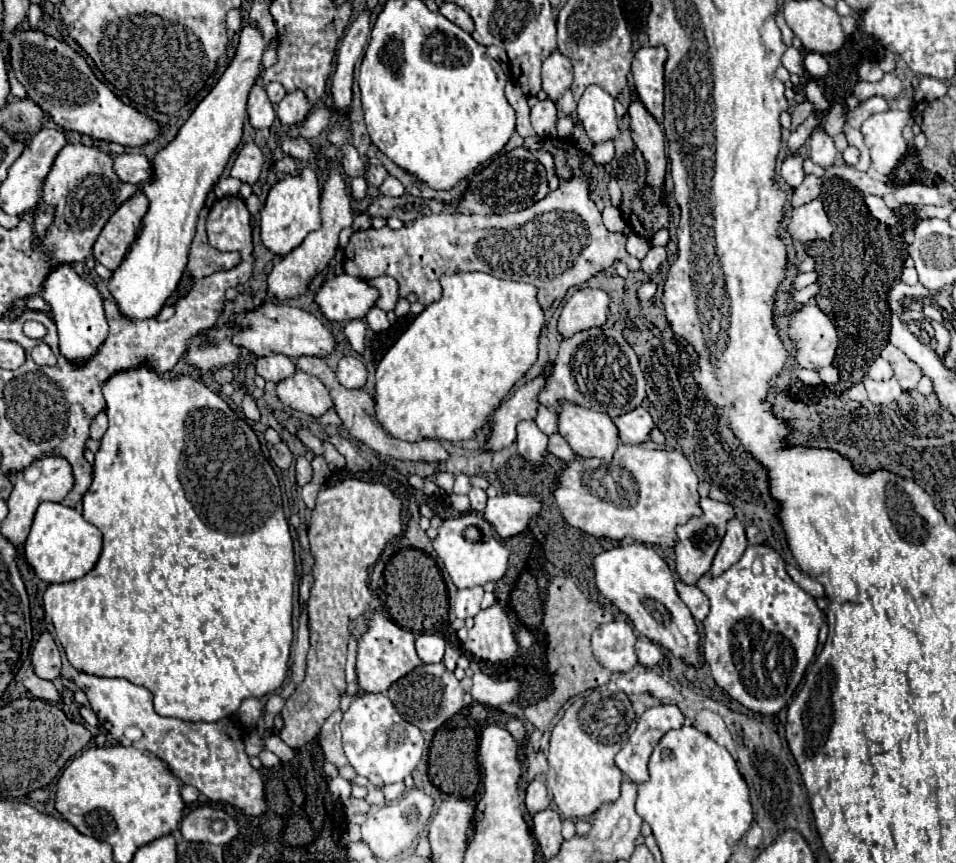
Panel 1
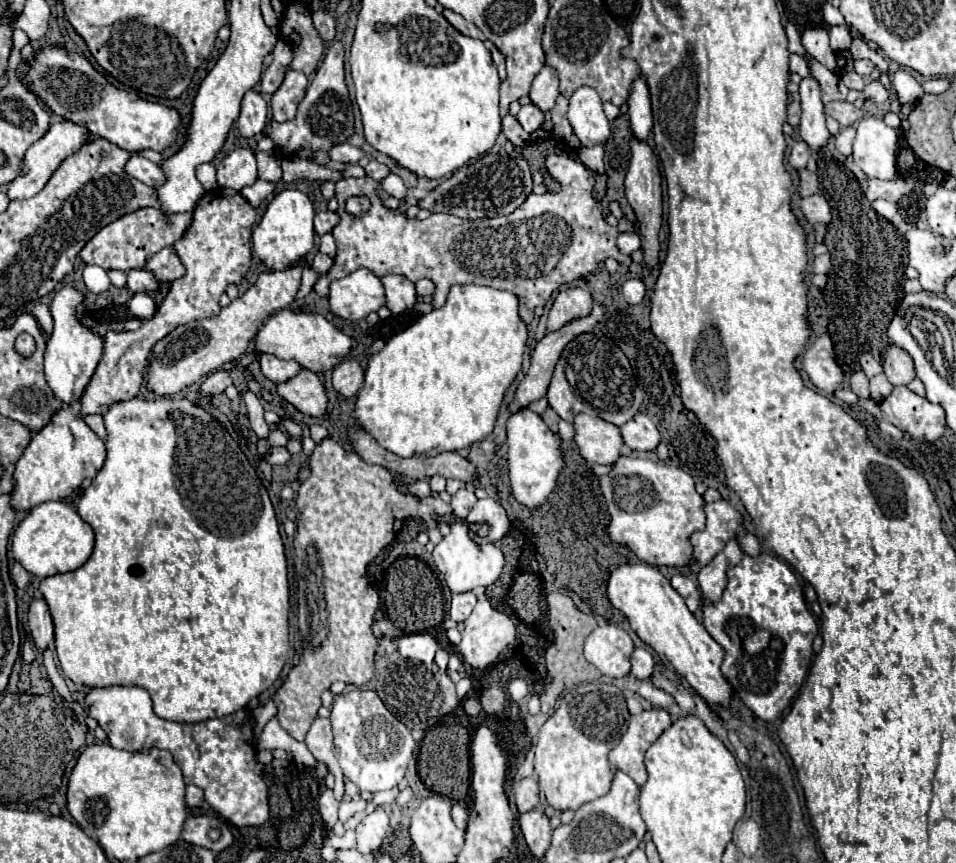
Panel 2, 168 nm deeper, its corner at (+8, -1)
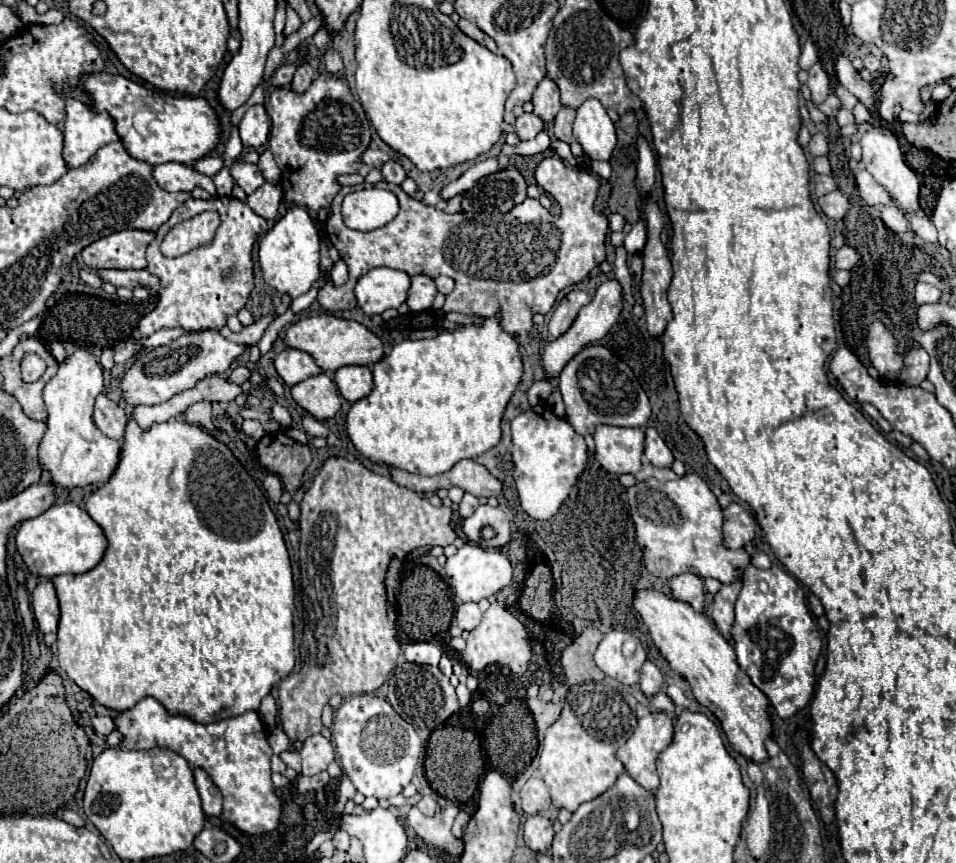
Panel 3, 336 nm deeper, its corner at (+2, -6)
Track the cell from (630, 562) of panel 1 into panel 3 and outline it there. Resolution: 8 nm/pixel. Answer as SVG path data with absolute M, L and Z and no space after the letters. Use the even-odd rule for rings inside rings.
M640 591L634 599L636 611L642 615L662 657L692 687L700 705L708 707L720 721L732 749L754 763L768 761L764 743L772 737L770 699L750 683L750 677L738 667L734 647L718 633L718 629L688 603L676 601L660 591Z

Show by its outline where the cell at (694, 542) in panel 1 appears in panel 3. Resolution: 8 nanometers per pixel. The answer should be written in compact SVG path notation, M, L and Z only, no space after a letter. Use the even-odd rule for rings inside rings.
M730 503L724 509L724 543L730 549L740 549L754 539L756 521L740 503Z

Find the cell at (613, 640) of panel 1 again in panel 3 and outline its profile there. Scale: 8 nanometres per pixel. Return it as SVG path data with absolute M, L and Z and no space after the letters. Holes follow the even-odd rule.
M612 629L600 641L594 661L608 677L622 685L636 685L642 663L646 661L646 650L631 631Z

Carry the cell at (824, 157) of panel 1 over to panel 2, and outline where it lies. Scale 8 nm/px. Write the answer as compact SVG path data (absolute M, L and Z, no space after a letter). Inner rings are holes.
M804 78L800 82L800 102L802 102L802 122L798 126L798 136L806 142L810 152L820 152L830 138L824 122L824 106L820 100L820 86L814 78Z

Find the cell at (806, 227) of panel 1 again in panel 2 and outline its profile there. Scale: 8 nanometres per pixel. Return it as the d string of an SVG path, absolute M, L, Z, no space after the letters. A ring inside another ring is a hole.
M814 194L814 196L808 196L808 198L802 198L802 204L800 204L800 210L802 214L806 216L806 220L810 224L828 224L832 214L830 214L830 206L828 202L820 196L820 194Z

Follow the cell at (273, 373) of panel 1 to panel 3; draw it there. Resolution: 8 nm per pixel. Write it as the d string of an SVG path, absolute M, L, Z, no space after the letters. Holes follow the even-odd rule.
M284 349L276 361L276 371L278 375L284 379L284 383L288 387L312 377L312 375L320 375L322 369L316 365L314 357L308 355L306 351L298 351L298 349Z

